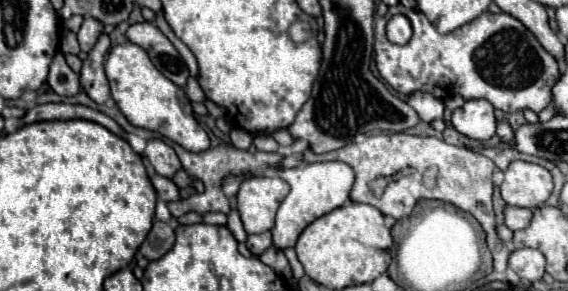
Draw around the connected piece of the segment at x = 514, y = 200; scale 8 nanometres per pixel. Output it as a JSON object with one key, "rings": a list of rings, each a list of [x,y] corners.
{"rings":[[[512,161],[504,171],[500,185],[502,199],[514,207],[534,209],[542,205],[552,193],[552,175],[538,163]]]}

